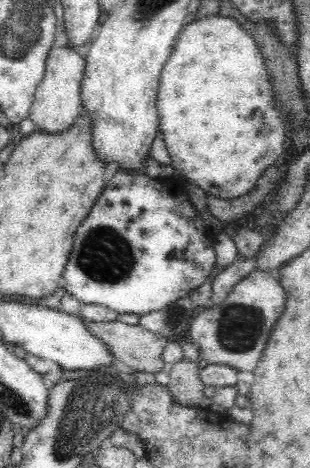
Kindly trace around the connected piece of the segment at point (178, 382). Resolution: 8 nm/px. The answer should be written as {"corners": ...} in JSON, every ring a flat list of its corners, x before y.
{"corners":[[183,356,178,363,168,367,169,384,171,396,176,403,209,409,210,398,204,396,205,385,198,377,202,364,193,362]]}

